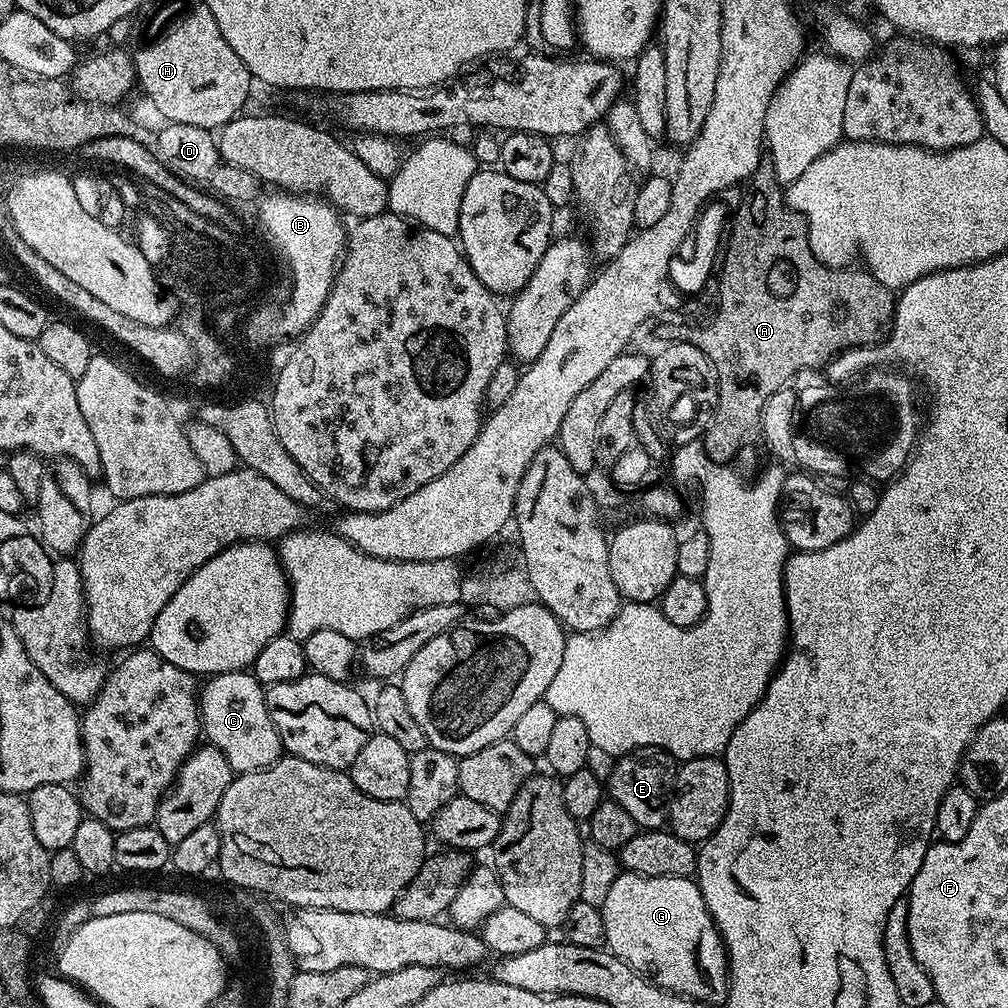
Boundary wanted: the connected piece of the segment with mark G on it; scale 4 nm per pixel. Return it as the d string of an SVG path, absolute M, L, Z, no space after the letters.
M621 871L610 886L602 911L606 922L607 951L626 962L626 966L641 972L658 986L677 992L679 996L694 998L710 1006L723 1005L727 1001L728 953L724 951L724 940L720 937L695 879L639 876Z

